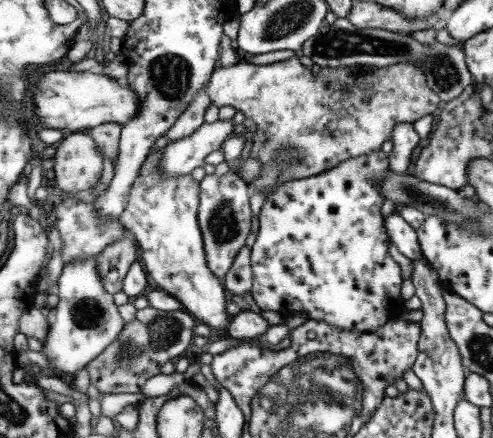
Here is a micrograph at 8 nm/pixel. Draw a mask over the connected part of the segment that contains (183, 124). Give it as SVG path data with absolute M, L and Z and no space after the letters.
M201 88L197 92L197 96L193 98L193 102L185 108L185 112L177 118L177 124L169 130L167 138L173 142L173 140L181 140L181 138L189 138L201 124L203 124L203 112L205 108L211 104L209 96L207 96L207 90Z

